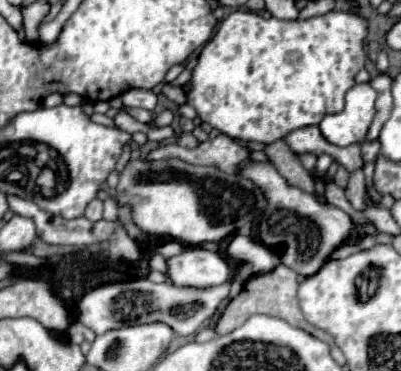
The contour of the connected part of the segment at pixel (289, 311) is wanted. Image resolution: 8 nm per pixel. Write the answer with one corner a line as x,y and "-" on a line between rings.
279,264
275,266
271,272
265,272
265,274
255,274
251,280
245,282
243,290
227,304
223,316
219,318
217,326
215,326
215,332
217,334
229,334
233,332
235,328
239,328
249,316
253,314
267,314
267,316
275,316
275,318
281,318
281,320
287,320
289,324
297,326
297,328
303,328
305,332
313,334
313,336
319,336
323,340
331,340
327,332
321,332
319,328
313,328
303,316
301,316
301,308
299,308
299,302
297,302
297,288
299,288
299,274
293,272
291,268
287,268
285,264

